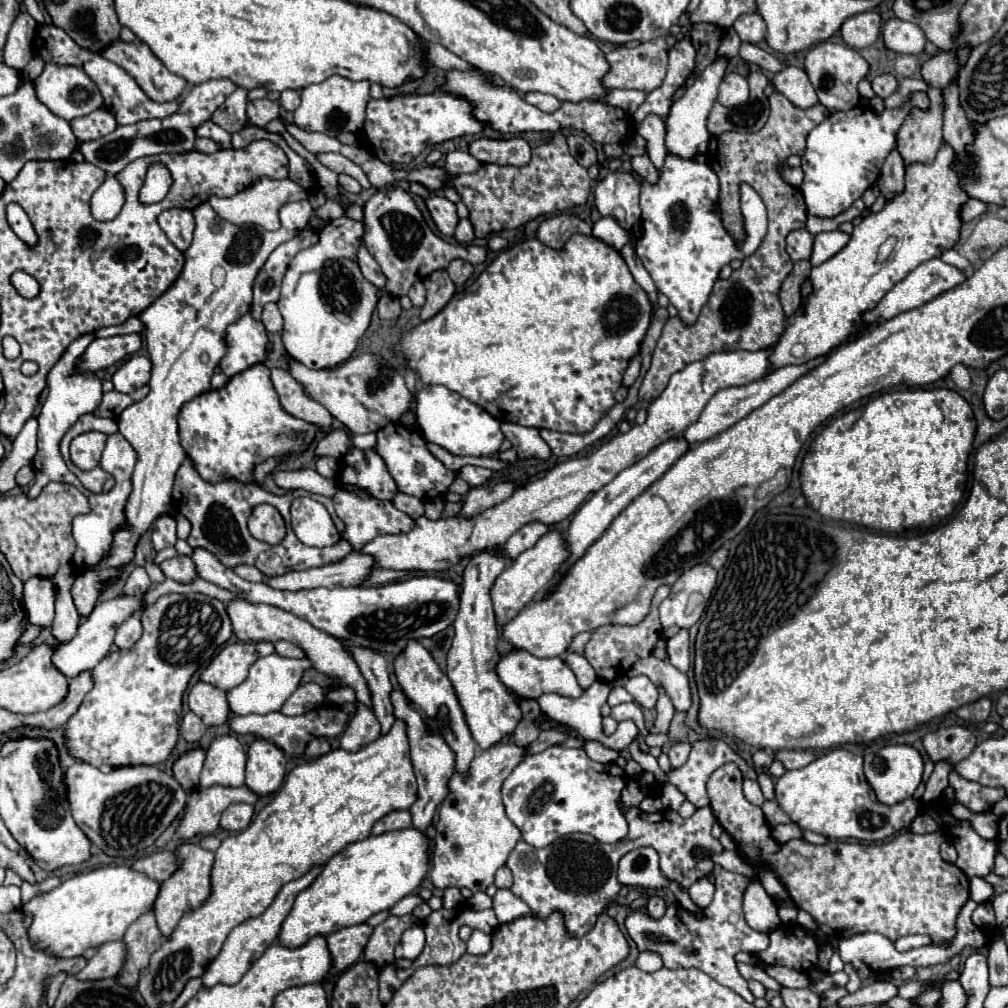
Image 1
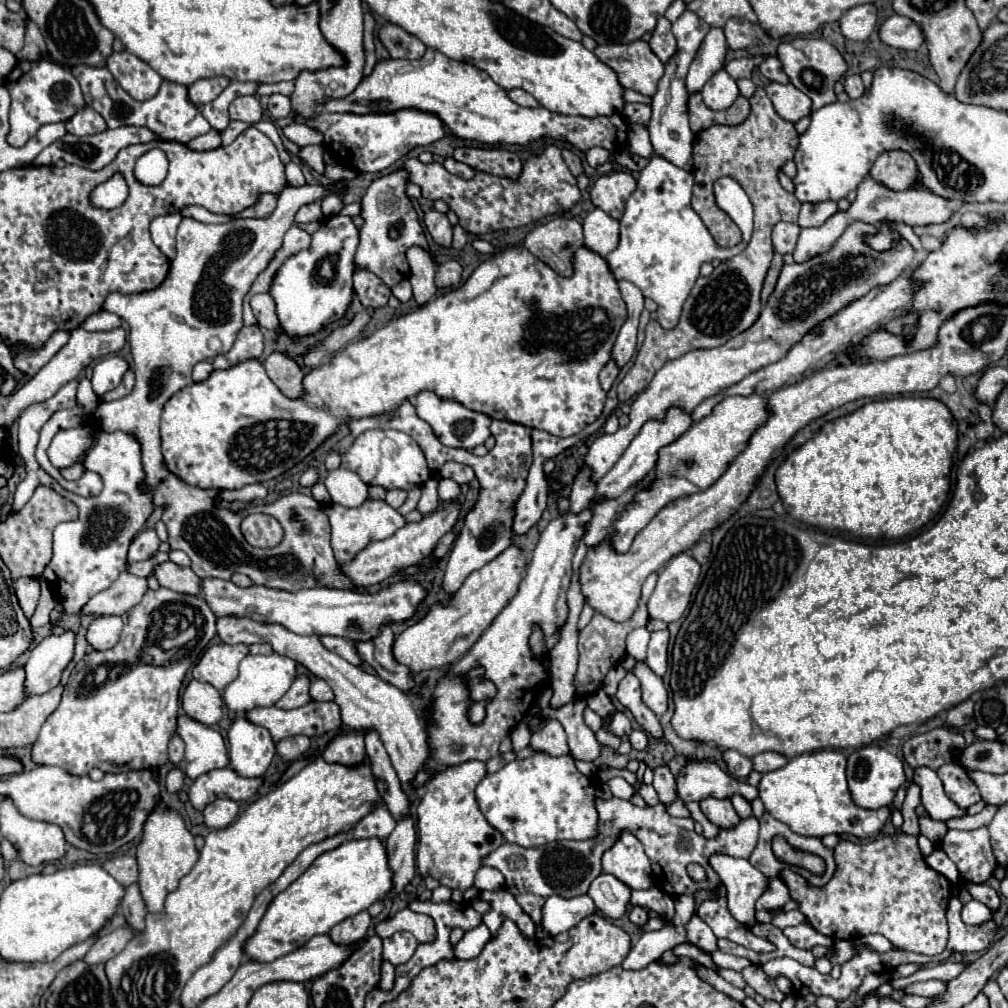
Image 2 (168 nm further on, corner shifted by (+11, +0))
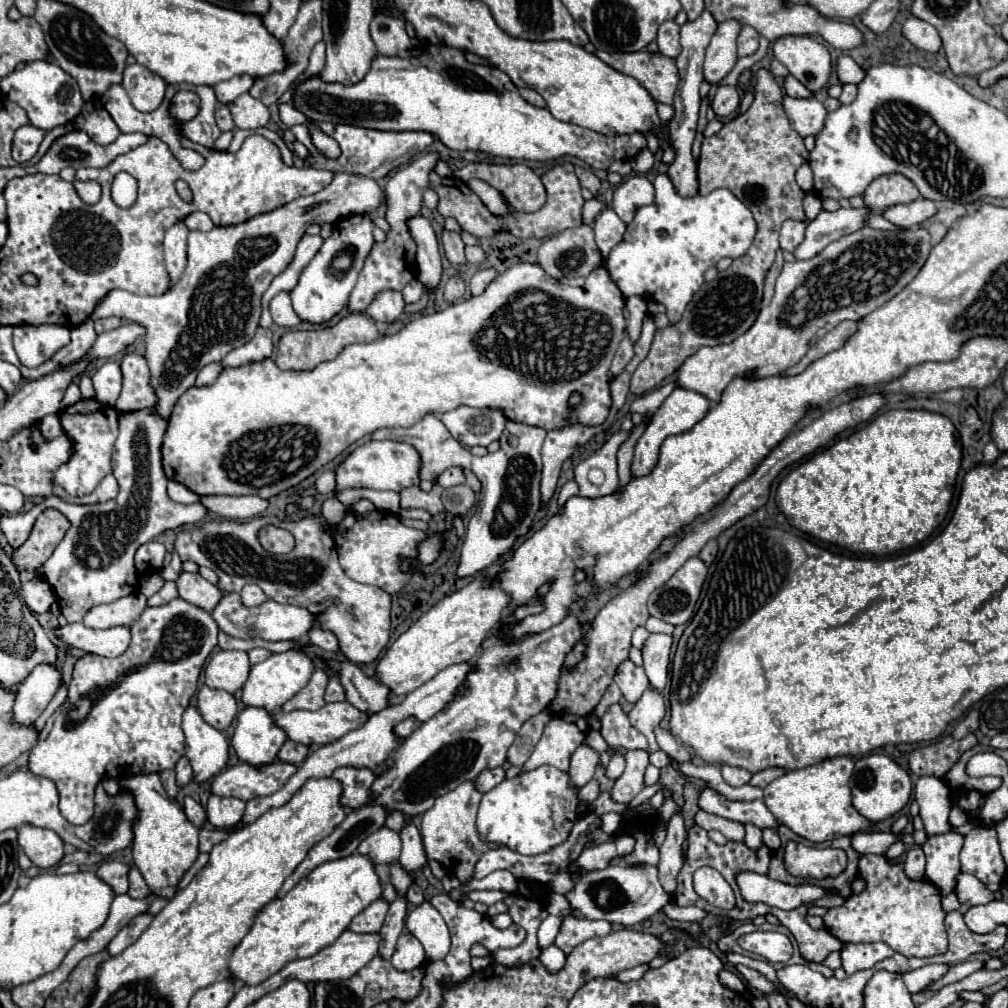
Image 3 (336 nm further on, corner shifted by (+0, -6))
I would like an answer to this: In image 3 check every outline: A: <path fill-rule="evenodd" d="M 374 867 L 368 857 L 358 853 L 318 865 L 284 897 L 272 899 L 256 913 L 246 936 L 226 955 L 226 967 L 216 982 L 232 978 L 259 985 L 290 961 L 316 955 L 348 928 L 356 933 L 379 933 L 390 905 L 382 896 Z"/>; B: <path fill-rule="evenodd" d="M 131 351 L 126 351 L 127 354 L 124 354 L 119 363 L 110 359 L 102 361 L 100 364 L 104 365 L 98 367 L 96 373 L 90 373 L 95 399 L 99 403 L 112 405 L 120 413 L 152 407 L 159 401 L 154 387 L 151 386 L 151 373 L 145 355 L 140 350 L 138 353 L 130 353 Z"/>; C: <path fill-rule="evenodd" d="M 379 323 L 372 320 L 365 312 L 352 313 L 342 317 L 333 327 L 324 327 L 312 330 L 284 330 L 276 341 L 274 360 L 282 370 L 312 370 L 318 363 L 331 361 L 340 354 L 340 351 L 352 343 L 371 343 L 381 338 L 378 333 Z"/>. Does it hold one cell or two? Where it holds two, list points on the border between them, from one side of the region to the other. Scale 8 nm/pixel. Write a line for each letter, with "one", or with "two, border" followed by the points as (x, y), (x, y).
A: two, border (381, 896), (358, 912), (351, 919), (349, 927)
B: two, border (119, 363), (122, 378), (121, 388), (113, 406)
C: one

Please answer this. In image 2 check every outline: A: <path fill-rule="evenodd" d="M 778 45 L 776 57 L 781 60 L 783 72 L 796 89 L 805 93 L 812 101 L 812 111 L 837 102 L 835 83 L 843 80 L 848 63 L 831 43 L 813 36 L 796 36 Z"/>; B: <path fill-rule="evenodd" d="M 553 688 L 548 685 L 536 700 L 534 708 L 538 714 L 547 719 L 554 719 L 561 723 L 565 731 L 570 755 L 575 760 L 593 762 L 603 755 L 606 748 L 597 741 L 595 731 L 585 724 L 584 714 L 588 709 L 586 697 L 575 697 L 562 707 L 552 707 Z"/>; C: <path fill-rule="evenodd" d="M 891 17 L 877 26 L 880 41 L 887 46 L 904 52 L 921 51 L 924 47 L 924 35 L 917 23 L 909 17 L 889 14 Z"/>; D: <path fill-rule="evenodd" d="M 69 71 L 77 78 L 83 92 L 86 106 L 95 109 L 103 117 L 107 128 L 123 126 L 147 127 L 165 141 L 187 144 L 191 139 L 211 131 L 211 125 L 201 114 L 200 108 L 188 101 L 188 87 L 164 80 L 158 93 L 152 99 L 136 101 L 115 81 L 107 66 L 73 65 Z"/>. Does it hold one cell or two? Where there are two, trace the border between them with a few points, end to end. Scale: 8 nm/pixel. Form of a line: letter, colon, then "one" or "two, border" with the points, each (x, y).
A: one
B: one
C: one
D: one

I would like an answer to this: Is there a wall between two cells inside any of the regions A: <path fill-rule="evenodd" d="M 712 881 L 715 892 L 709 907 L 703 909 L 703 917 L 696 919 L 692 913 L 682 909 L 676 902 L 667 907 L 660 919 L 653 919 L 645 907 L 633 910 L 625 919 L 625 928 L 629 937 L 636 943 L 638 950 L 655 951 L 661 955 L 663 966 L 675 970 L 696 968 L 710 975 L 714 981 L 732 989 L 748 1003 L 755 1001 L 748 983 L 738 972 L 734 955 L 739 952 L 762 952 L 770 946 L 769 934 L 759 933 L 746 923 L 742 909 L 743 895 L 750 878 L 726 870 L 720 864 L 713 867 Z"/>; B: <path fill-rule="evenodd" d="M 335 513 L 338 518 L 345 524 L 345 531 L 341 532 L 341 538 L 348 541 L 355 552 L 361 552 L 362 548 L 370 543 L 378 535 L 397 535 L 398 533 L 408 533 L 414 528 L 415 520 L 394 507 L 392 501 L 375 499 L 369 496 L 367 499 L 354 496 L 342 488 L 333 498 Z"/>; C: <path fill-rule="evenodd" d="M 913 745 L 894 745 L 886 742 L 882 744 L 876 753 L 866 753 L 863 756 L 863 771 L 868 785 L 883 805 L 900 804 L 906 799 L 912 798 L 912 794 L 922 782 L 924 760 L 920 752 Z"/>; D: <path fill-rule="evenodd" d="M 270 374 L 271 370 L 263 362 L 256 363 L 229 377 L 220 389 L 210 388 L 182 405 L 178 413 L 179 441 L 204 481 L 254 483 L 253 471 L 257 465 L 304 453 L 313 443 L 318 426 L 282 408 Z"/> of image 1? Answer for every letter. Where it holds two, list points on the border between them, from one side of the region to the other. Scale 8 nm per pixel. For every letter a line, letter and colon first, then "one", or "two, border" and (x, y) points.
A: one
B: one
C: one
D: one

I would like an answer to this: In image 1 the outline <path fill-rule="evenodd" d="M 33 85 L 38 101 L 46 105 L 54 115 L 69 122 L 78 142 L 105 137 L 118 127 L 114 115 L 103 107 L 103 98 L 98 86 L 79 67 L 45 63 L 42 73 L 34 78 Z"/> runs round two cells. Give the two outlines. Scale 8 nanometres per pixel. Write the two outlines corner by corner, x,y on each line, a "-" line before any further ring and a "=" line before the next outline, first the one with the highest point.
54,62
45,63
42,73
33,80
35,96
46,105
54,115
70,122
76,117
84,117
103,106
102,94
98,86
90,80
83,69
74,66
58,65
=
102,106
90,115
76,117
69,122
69,125
78,142
84,142
105,137
105,135
112,133
118,127
118,122
114,115

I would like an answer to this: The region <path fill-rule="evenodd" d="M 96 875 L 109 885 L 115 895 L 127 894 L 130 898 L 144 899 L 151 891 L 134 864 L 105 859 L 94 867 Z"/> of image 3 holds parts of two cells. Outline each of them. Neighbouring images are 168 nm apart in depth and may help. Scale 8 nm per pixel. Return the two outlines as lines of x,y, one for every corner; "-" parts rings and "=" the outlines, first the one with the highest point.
105,859
94,867
96,875
109,885
115,895
127,894
129,890
129,868
118,860
=
128,864
129,868
129,890
127,895
134,899
144,899
151,891
144,881
142,874
134,864

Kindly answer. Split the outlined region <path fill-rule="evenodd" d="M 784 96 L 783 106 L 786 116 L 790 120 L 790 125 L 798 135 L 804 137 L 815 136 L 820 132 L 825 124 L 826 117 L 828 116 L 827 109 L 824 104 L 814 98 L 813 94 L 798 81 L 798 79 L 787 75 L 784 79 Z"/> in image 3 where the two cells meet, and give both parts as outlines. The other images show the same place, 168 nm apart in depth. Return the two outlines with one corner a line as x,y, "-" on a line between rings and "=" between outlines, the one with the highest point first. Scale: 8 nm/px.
787,75
784,79
784,95
789,97
805,99
813,96
813,94
798,81
798,79
792,77
792,75
=
784,95
783,106
792,129
803,138
817,135
823,129
829,113
814,96
801,99

